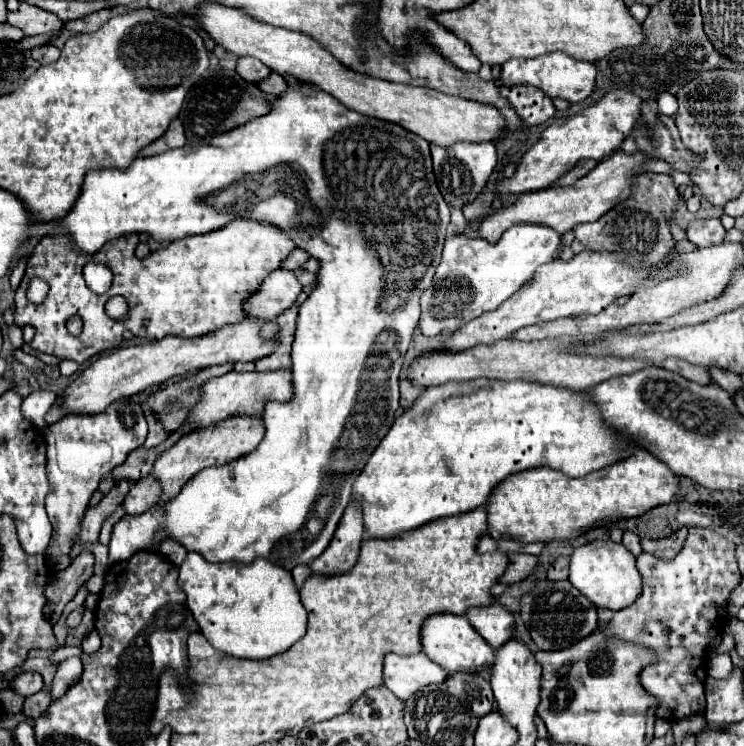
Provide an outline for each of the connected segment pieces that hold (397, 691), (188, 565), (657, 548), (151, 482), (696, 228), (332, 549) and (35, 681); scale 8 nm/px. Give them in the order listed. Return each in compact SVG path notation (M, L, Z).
M424 652L412 656L386 654L384 658L384 686L400 700L406 700L422 686L440 684L444 678L448 678L448 672L424 656Z
M188 552L178 582L188 596L186 604L202 634L224 654L264 660L286 652L306 634L306 608L300 602L292 574L266 558L254 558L250 564L210 564L198 552Z
M682 528L682 530L674 532L674 534L668 536L668 538L662 538L662 540L650 540L650 538L644 538L644 540L642 540L642 548L644 548L644 552L654 554L656 558L672 560L672 558L678 554L678 550L684 546L686 536L688 536L688 530Z
M154 474L144 476L142 480L132 484L132 490L128 492L126 500L124 500L124 508L126 514L142 514L148 508L156 506L162 494L162 486L160 480Z
M718 218L694 220L686 226L686 238L692 244L696 244L698 248L720 244L724 240L724 234L726 234L726 230Z
M350 502L344 510L344 516L334 532L332 542L328 548L310 564L312 572L318 574L344 574L348 572L360 554L364 534L364 522L362 522L362 506L360 502Z
M22 672L22 674L16 676L14 682L10 684L10 688L12 688L16 694L24 696L24 698L40 692L42 686L44 686L44 682L42 682L42 676L40 676L38 672Z

